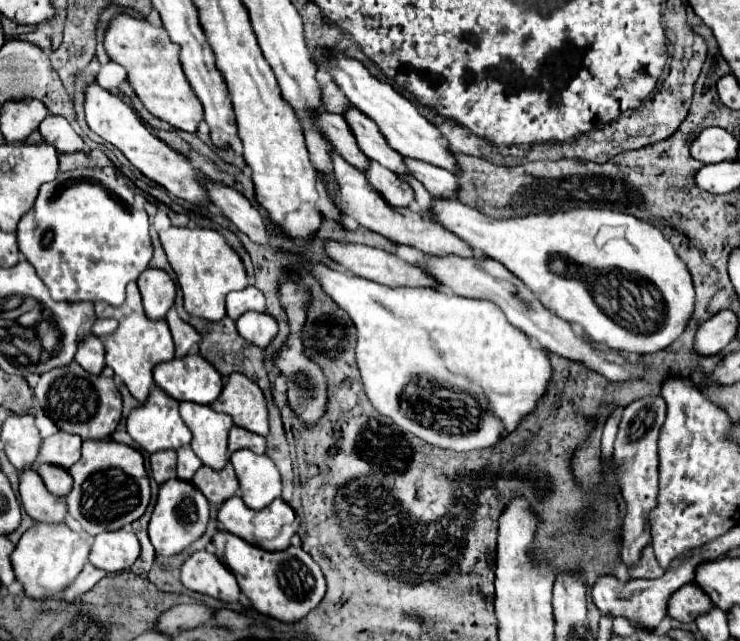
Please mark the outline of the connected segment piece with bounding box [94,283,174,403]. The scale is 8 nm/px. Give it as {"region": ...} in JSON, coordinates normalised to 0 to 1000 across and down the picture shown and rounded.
{"region":[[[173,441],[170,451],[170,470],[162,479],[154,479],[143,470],[130,470],[130,495],[151,495],[159,498],[159,513],[141,526],[143,541],[143,569],[154,576],[154,582],[168,594],[173,610],[181,622],[189,629],[197,626],[197,616],[203,613],[203,604],[208,601],[205,576],[208,569],[219,563],[235,560],[235,535],[230,513],[222,501],[203,501],[192,482],[192,466],[184,441]]]}

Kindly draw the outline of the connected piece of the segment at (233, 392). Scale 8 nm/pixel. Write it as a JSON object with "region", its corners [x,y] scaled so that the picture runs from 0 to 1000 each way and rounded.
{"region":[[[311,585],[303,598],[300,616],[284,635],[289,641],[308,644],[319,666],[335,669],[346,679],[362,676],[362,644],[357,616],[346,598],[332,591],[332,585]]]}

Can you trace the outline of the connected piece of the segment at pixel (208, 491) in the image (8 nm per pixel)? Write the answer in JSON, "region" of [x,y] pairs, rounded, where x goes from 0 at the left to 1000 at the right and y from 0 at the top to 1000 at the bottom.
{"region":[[[305,722],[303,732],[295,732],[295,735],[289,735],[281,725],[273,725],[265,735],[259,754],[278,772],[278,778],[286,788],[303,785],[311,772],[319,772],[322,766],[322,750],[319,750],[314,722]]]}

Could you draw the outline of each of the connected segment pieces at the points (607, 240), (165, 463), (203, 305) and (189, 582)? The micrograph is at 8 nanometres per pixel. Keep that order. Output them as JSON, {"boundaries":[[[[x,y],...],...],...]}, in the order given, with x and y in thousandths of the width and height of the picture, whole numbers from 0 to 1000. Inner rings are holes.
{"boundaries":[[[[549,248],[549,257],[554,264],[554,270],[578,295],[578,301],[586,310],[586,345],[595,348],[597,354],[608,357],[614,367],[619,367],[622,373],[627,373],[635,385],[657,395],[662,404],[678,410],[689,426],[695,426],[703,438],[708,438],[708,445],[730,466],[730,473],[735,473],[746,488],[751,488],[757,498],[768,501],[768,504],[776,504],[776,507],[784,507],[789,513],[789,520],[805,532],[805,535],[814,535],[830,548],[841,548],[841,551],[859,551],[859,554],[873,554],[873,551],[886,551],[886,548],[895,548],[900,544],[903,538],[908,538],[927,513],[935,488],[938,488],[938,466],[941,466],[941,457],[938,457],[938,445],[935,445],[935,432],[932,432],[932,423],[927,417],[927,410],[916,401],[916,395],[911,392],[908,379],[897,373],[897,367],[876,345],[868,345],[868,342],[859,342],[857,335],[846,335],[846,332],[838,332],[838,329],[824,329],[824,326],[768,326],[768,329],[749,329],[749,332],[730,332],[730,335],[708,335],[708,339],[692,339],[692,342],[662,342],[657,335],[651,335],[649,329],[627,320],[627,317],[592,317],[592,310],[619,310],[619,298],[622,298],[622,285],[614,273],[608,273],[608,267],[597,267],[595,261],[581,261],[576,254],[565,254],[565,248]],[[749,407],[759,407],[762,410],[762,423],[759,426],[751,426],[746,420]]],[[[211,704],[203,710],[203,732],[211,754],[224,754],[227,747],[238,744],[238,704]]],[[[230,354],[216,360],[216,379],[238,426],[241,445],[249,457],[249,482],[257,491],[295,501],[305,495],[303,466],[311,454],[332,448],[332,420],[319,388],[289,357]]],[[[265,860],[246,878],[243,910],[257,922],[276,925],[305,941],[322,938],[324,928],[324,916],[311,888],[305,888],[292,866],[281,860]]]]}

